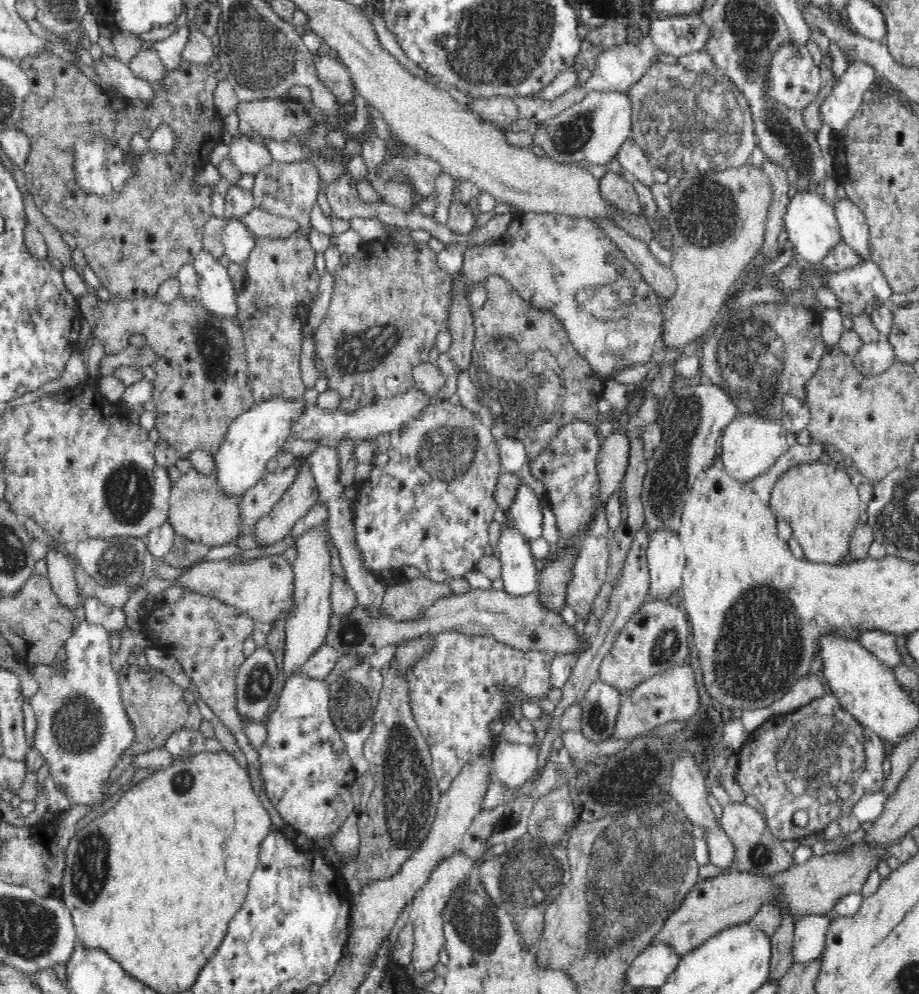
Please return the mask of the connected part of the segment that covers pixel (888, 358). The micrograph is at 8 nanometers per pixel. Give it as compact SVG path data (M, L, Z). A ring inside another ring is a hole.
M882 335L876 342L863 344L854 358L855 364L865 374L885 373L897 363L894 348L885 335Z

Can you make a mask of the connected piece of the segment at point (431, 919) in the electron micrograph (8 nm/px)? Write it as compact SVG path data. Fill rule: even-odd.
M460 849L456 850L452 856L446 856L444 860L439 860L430 870L428 880L424 882L424 886L413 895L410 902L409 920L412 922L412 930L414 930L414 950L412 952L412 966L416 972L426 972L434 970L434 966L440 962L439 953L445 947L443 939L443 926L440 916L441 908L445 905L449 894L456 886L460 886L470 874L472 874L473 866L478 863L465 854Z

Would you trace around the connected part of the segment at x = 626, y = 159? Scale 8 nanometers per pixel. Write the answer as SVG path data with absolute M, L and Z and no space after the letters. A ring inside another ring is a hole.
M634 139L626 140L620 146L616 156L622 168L633 174L636 180L640 180L644 186L652 188L652 184L656 180L653 174L652 159Z

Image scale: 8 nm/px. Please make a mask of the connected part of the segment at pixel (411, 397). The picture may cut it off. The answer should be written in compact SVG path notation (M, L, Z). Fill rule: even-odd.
M412 384L406 392L396 394L396 396L390 398L377 400L374 404L361 405L353 414L343 413L340 409L324 411L316 406L309 407L305 409L305 414L294 422L292 438L302 438L302 440L312 439L314 441L324 438L341 440L346 437L360 440L372 438L374 440L379 433L399 429L406 422L414 420L416 416L420 416L420 413L429 408L432 402L436 400L437 396L433 399L433 396L427 394L423 388Z

